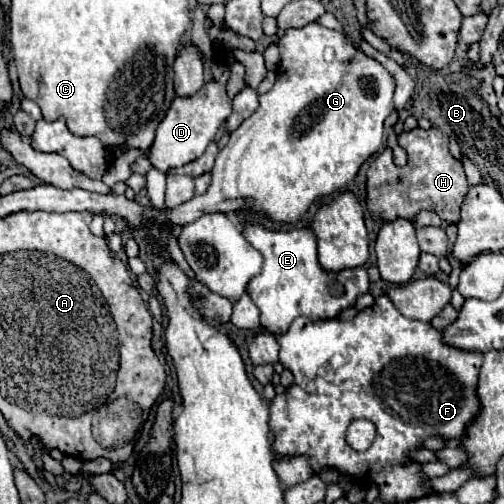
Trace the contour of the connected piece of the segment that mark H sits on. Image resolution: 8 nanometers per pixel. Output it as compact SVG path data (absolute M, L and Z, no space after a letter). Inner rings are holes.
M416 127L414 131L400 133L398 145L408 153L408 163L404 167L396 167L392 163L392 149L388 147L368 167L368 177L376 179L368 185L368 209L382 221L394 221L400 217L412 221L418 211L430 209L446 223L458 223L460 205L468 193L468 181L462 163L448 151L448 137L436 127L430 127L428 131Z

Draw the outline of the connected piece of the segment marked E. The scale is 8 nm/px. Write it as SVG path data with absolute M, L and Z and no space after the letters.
M246 223L244 237L264 257L264 269L250 279L246 293L260 307L262 327L274 335L288 331L290 323L300 315L332 319L342 309L352 307L356 299L368 291L368 273L364 267L354 267L354 271L322 269L312 229L266 229L260 223Z

